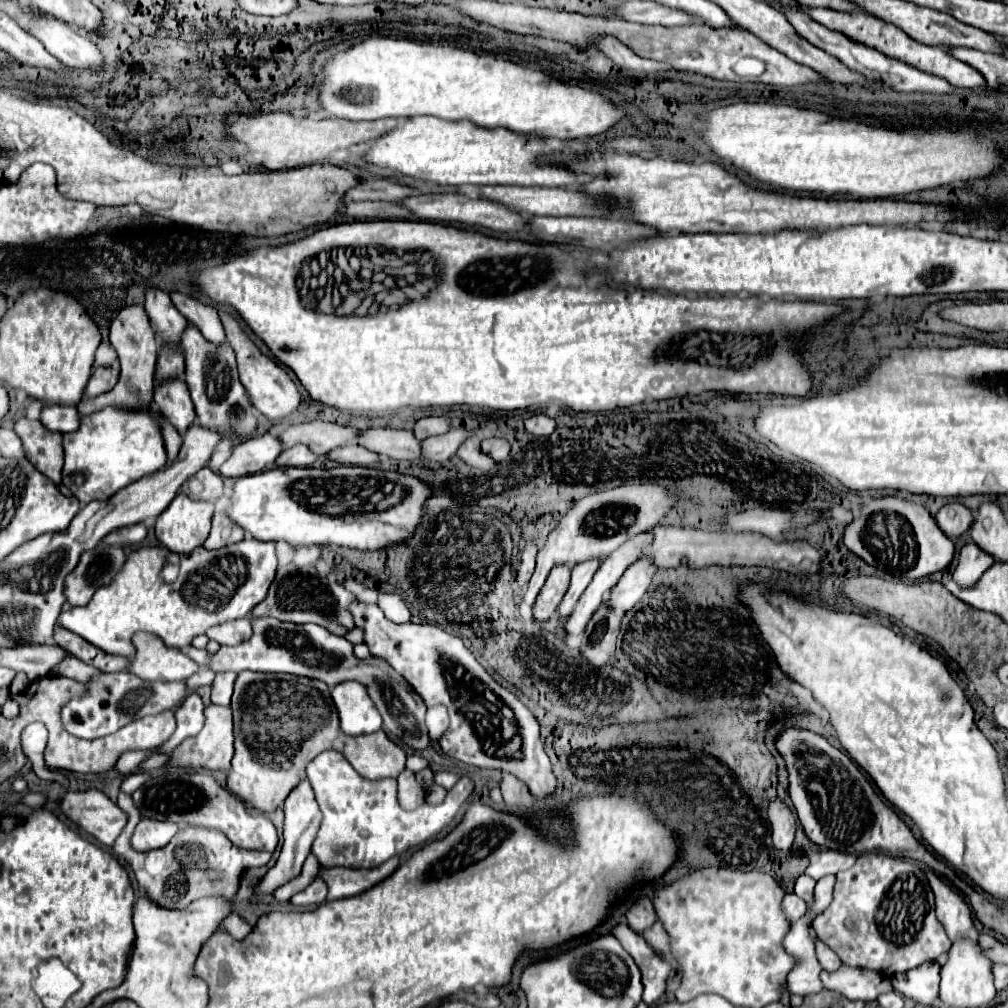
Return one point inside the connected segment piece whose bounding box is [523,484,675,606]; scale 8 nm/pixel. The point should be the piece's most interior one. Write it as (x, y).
(596, 525)

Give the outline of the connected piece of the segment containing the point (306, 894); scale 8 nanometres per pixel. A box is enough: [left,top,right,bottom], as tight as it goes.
[291,878,327,904]

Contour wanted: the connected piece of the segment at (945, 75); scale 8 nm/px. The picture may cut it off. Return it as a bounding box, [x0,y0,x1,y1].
[797,4,985,88]

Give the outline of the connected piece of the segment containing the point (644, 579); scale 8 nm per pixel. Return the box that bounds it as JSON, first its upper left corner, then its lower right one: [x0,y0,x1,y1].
[605,558,655,612]

